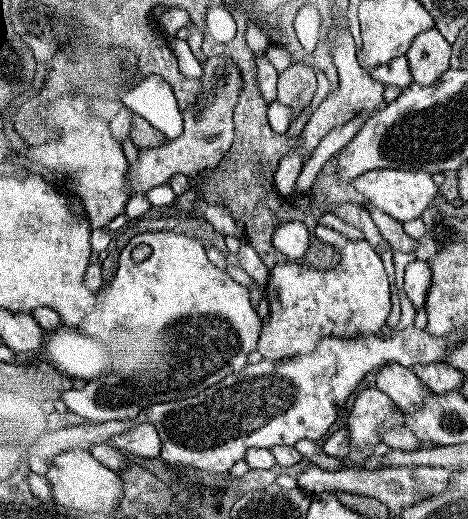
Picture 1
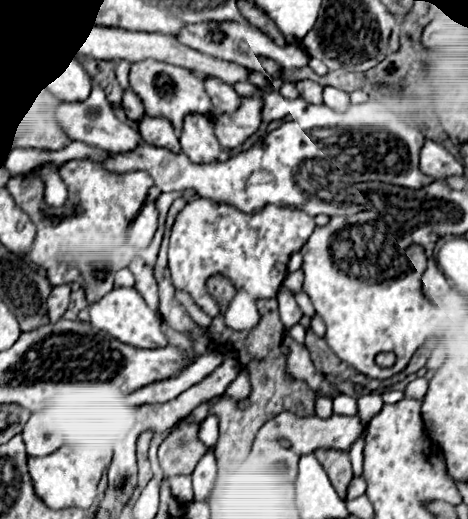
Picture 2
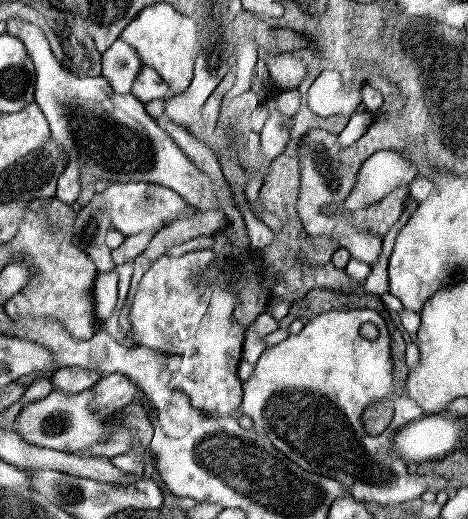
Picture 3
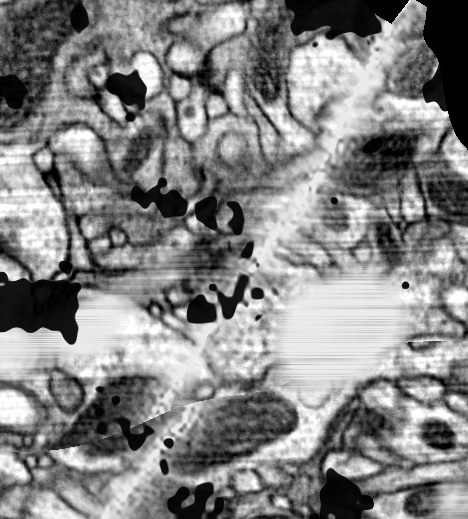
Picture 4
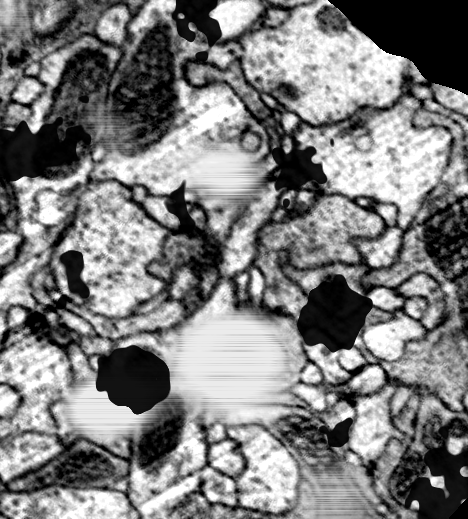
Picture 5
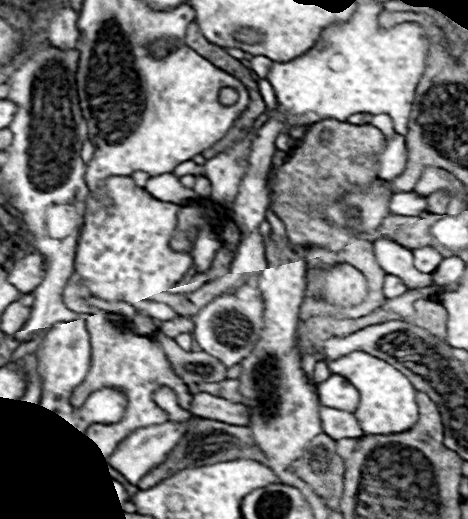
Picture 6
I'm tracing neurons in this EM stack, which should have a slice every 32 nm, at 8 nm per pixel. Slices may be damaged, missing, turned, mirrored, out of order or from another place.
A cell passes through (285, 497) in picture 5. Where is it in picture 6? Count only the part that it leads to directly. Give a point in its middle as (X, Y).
(387, 406)

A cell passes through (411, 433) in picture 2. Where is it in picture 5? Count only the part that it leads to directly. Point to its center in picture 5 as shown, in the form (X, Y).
(378, 154)

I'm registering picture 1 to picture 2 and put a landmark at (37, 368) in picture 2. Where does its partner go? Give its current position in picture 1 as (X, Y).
(460, 111)

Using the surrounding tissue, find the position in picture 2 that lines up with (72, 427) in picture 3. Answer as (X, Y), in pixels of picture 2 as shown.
(182, 94)

